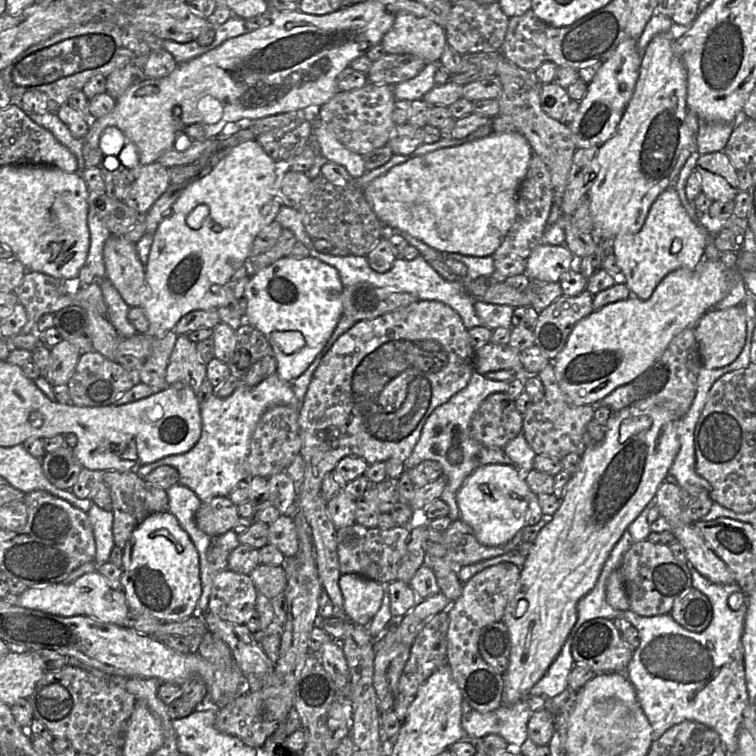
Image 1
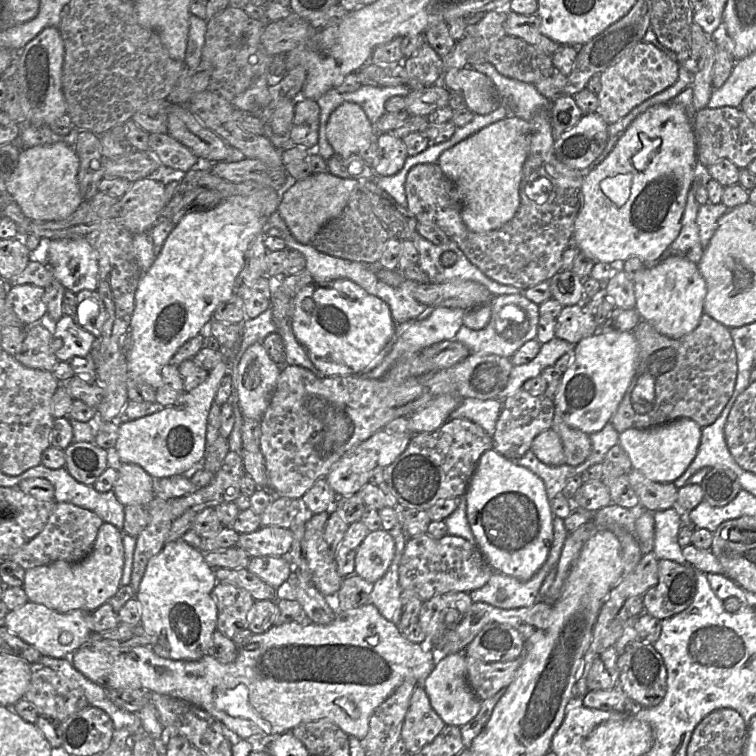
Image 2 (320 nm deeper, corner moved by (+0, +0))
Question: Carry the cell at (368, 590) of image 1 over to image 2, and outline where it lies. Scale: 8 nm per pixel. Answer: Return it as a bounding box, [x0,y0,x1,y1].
[69,603,435,741]

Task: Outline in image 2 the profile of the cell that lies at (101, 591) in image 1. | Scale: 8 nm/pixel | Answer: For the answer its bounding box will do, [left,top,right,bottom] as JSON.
[2,600,92,658]

